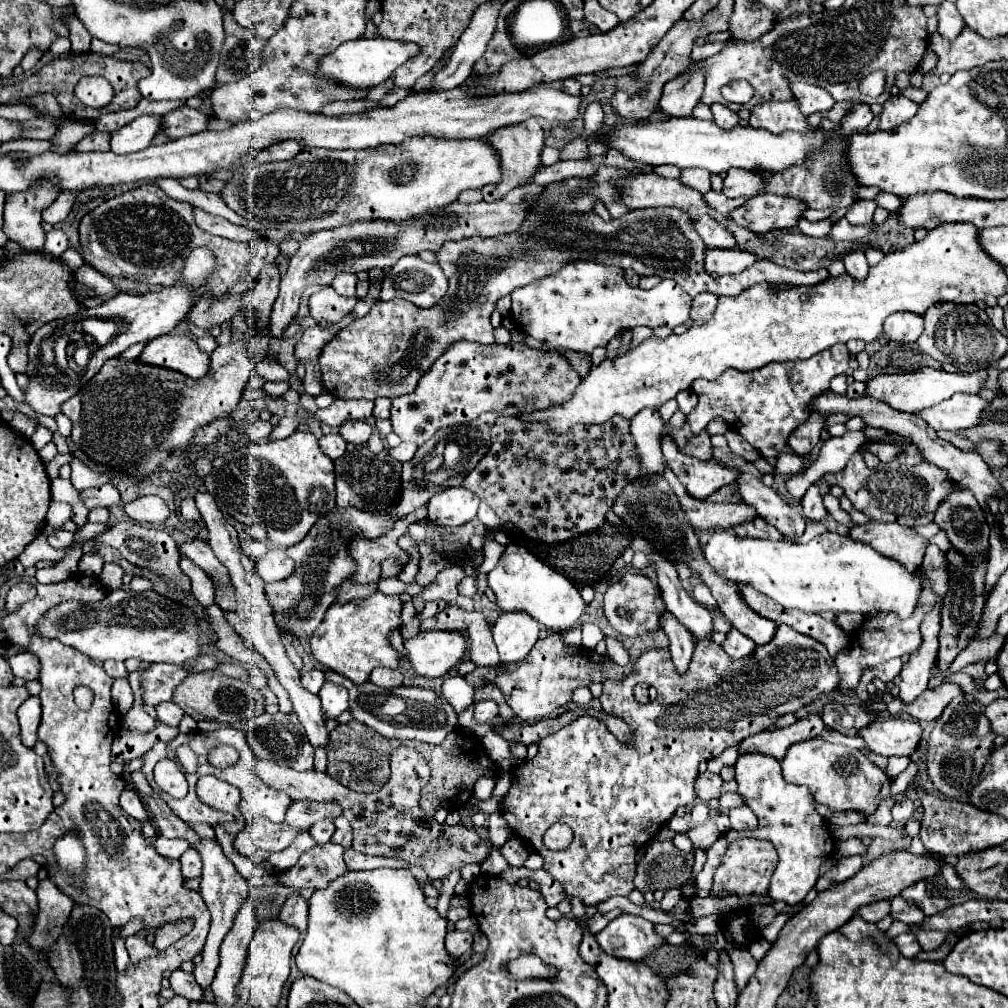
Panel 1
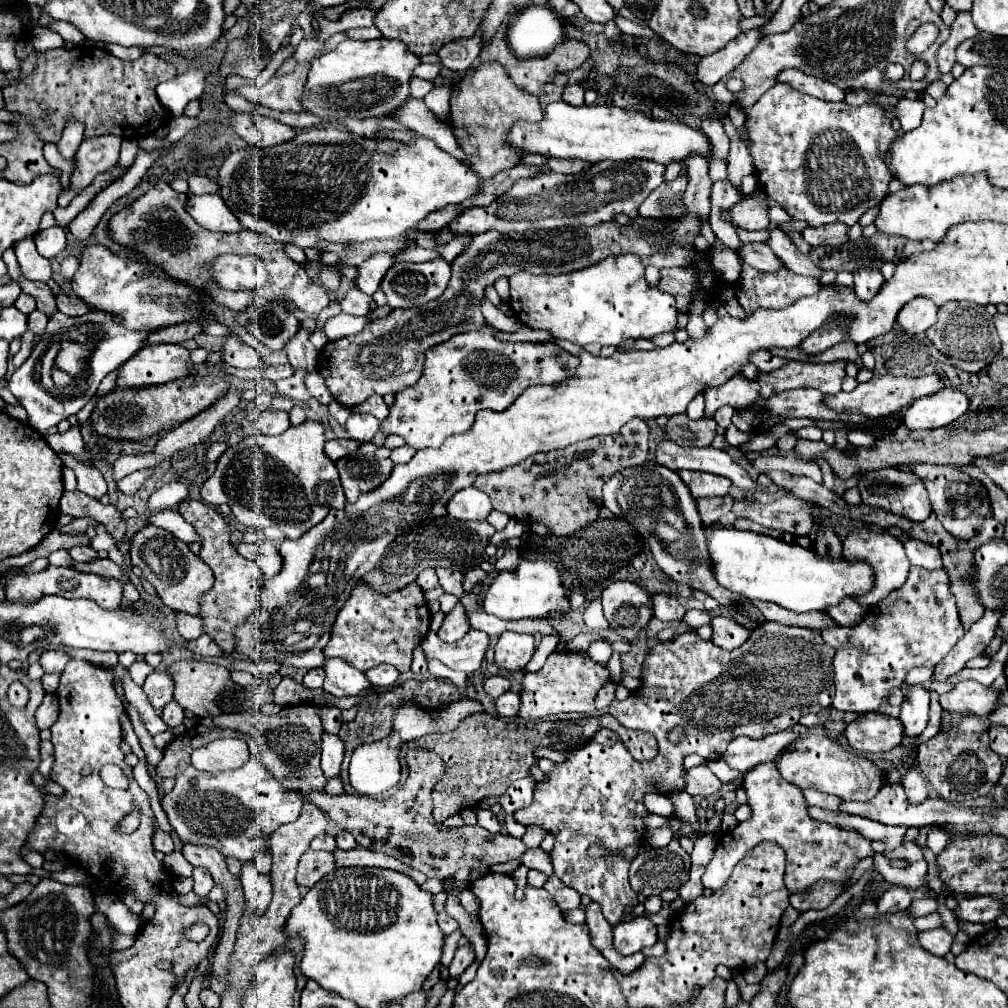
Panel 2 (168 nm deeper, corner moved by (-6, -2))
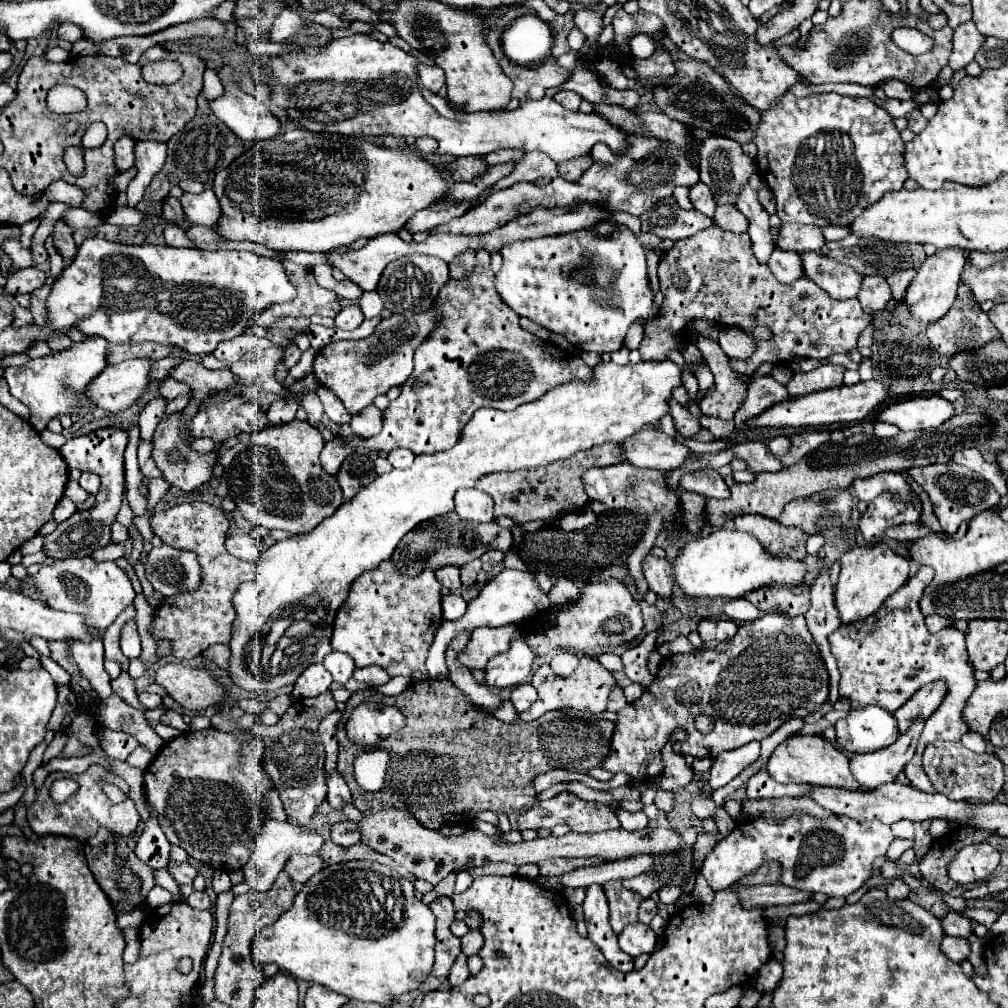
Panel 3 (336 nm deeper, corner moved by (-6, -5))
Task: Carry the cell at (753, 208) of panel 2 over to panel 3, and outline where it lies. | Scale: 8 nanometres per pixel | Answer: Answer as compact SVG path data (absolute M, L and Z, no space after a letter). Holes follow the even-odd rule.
M720 205L714 213L714 225L718 225L724 231L732 233L744 233L748 229L748 219L742 217L742 213L734 205Z

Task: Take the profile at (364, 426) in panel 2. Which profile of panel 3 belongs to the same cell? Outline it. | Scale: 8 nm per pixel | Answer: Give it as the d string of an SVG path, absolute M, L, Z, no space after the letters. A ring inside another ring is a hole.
M368 405L366 409L362 409L362 413L352 415L350 427L358 437L374 437L382 429L382 411L376 405Z

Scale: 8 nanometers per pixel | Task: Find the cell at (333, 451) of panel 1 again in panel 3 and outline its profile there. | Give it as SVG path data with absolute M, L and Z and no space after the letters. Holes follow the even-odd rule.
M332 439L326 443L326 447L322 449L322 467L326 469L326 473L330 475L336 475L342 461L352 453L350 447L346 447L342 441L338 439Z

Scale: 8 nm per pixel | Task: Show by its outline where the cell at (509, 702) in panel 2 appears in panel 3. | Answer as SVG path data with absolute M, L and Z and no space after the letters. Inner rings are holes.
M522 683L522 685L514 687L510 701L512 701L514 707L518 709L518 713L522 713L522 711L526 711L526 709L536 701L536 697L538 697L536 689L534 689L530 683Z

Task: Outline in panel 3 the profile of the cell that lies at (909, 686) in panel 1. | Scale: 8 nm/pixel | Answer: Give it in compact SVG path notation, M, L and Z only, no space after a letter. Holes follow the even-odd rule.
M916 721L910 729L900 735L892 745L878 749L874 753L852 755L850 773L862 787L878 787L888 781L896 781L896 775L904 769L904 765L912 759L916 751L916 743L920 739L924 721Z

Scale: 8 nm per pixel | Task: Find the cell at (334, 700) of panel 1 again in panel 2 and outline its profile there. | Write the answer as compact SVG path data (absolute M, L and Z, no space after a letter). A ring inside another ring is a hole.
M328 658L326 664L324 664L324 670L326 670L326 678L324 678L322 688L328 694L334 694L338 698L356 696L370 686L366 676L360 670L352 668L342 658Z

